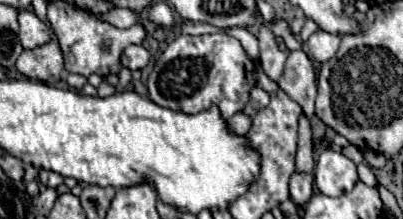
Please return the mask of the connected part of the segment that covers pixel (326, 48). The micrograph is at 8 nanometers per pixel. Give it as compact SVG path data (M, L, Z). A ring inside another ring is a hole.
M317 29L309 39L307 39L307 49L309 49L309 55L313 59L317 59L319 63L335 57L337 49L339 49L339 35L333 35L333 33L327 33L323 29Z

